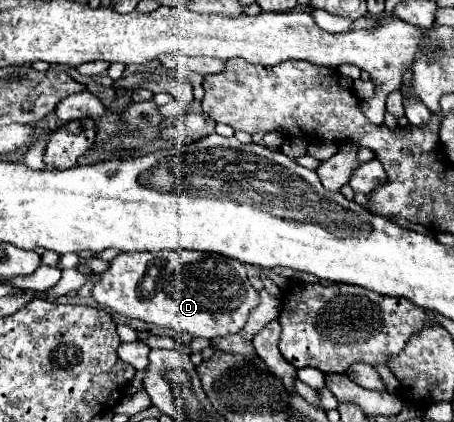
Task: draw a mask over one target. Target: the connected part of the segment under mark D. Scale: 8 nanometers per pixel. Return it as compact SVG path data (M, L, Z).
M192 250L120 252L110 266L98 274L92 296L98 304L120 316L138 318L208 340L240 332L252 306L258 302L258 292L252 288L242 262Z

